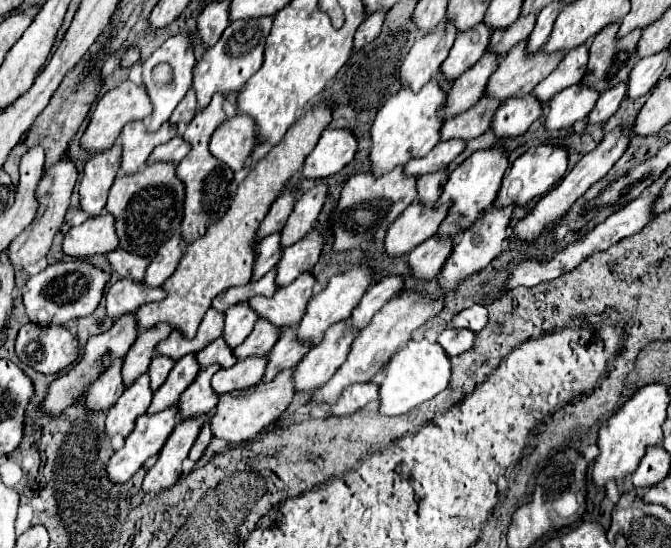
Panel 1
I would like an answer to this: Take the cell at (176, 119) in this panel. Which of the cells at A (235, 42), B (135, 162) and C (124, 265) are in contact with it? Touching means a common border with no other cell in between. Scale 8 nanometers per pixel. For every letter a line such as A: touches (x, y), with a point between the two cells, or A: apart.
A: touches (195, 98)
B: touches (172, 127)
C: apart

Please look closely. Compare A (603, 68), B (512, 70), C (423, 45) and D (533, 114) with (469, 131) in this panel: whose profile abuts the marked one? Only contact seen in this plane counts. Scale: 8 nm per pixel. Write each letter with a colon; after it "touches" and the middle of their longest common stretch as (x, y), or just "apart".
A: apart
B: touches (491, 98)
C: apart
D: touches (493, 116)

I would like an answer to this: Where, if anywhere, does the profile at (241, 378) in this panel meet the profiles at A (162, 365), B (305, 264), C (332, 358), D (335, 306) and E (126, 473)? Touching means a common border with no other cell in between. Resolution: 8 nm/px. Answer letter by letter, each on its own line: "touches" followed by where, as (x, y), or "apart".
A: apart
B: apart
C: apart
D: apart
E: apart

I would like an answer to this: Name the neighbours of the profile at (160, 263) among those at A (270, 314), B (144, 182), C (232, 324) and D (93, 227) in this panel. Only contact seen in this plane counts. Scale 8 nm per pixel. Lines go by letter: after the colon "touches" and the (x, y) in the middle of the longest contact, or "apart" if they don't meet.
A: apart
B: touches (163, 244)
C: apart
D: apart

